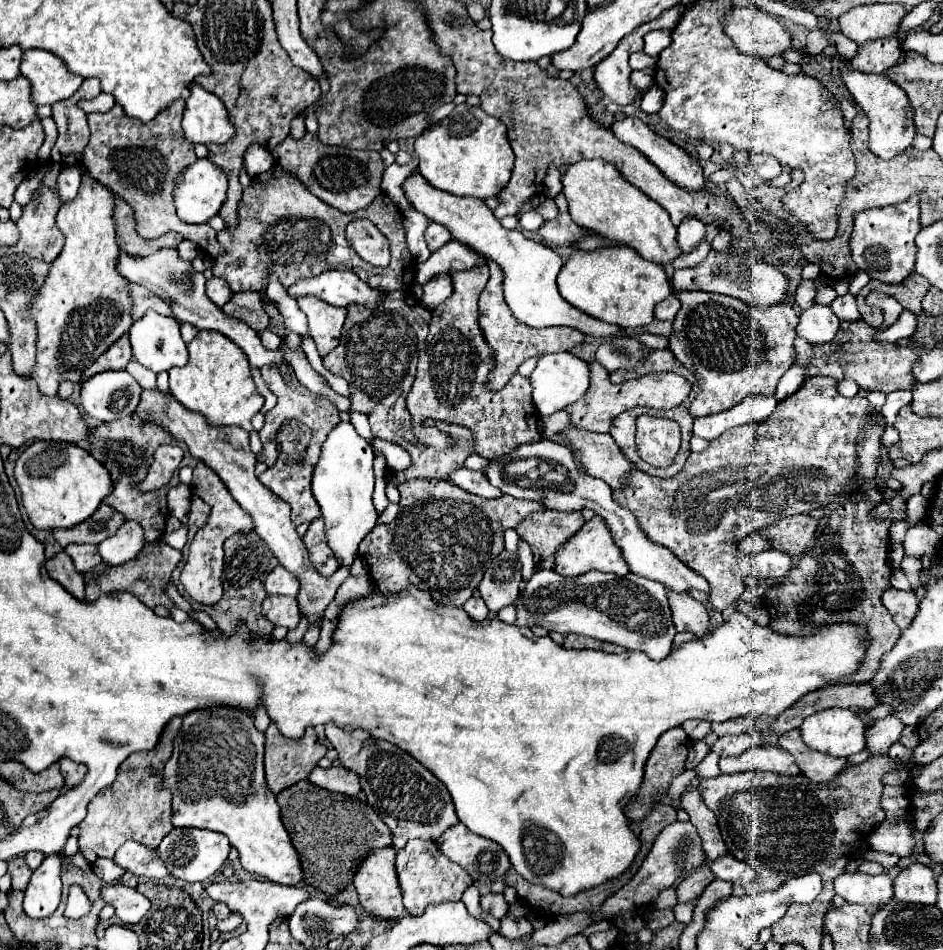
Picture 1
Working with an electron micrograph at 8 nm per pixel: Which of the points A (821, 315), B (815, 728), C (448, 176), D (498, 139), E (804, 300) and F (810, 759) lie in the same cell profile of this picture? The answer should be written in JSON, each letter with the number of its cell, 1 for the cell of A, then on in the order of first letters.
{"A":1,"B":2,"C":3,"D":3,"E":4,"F":5}

